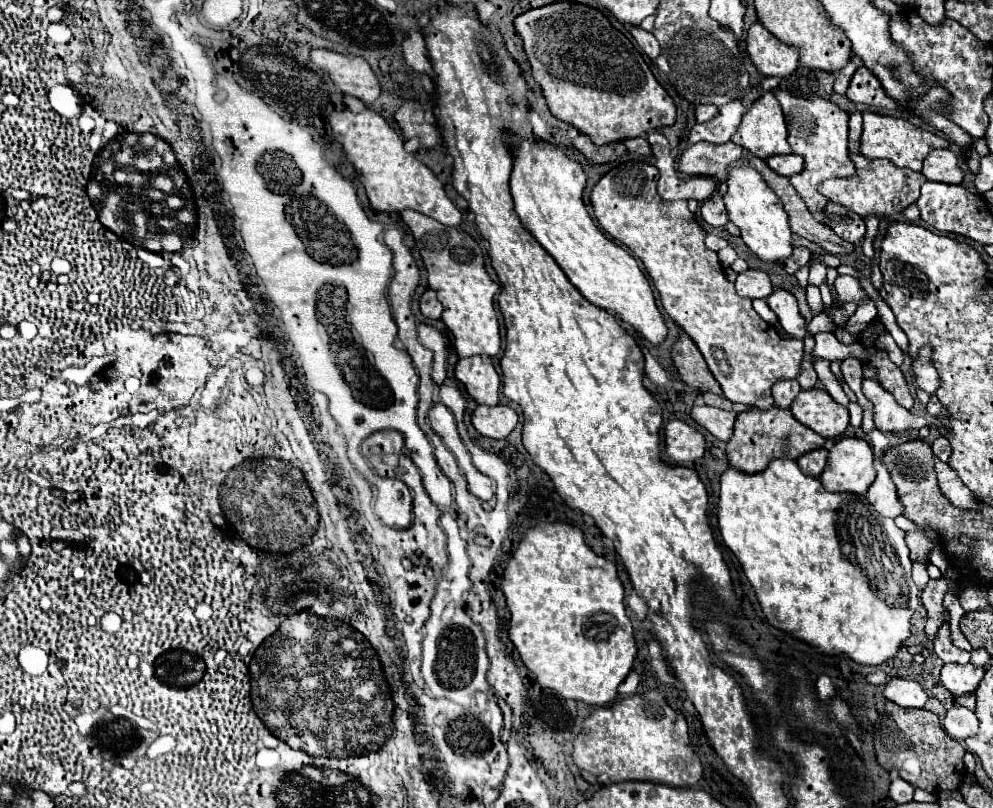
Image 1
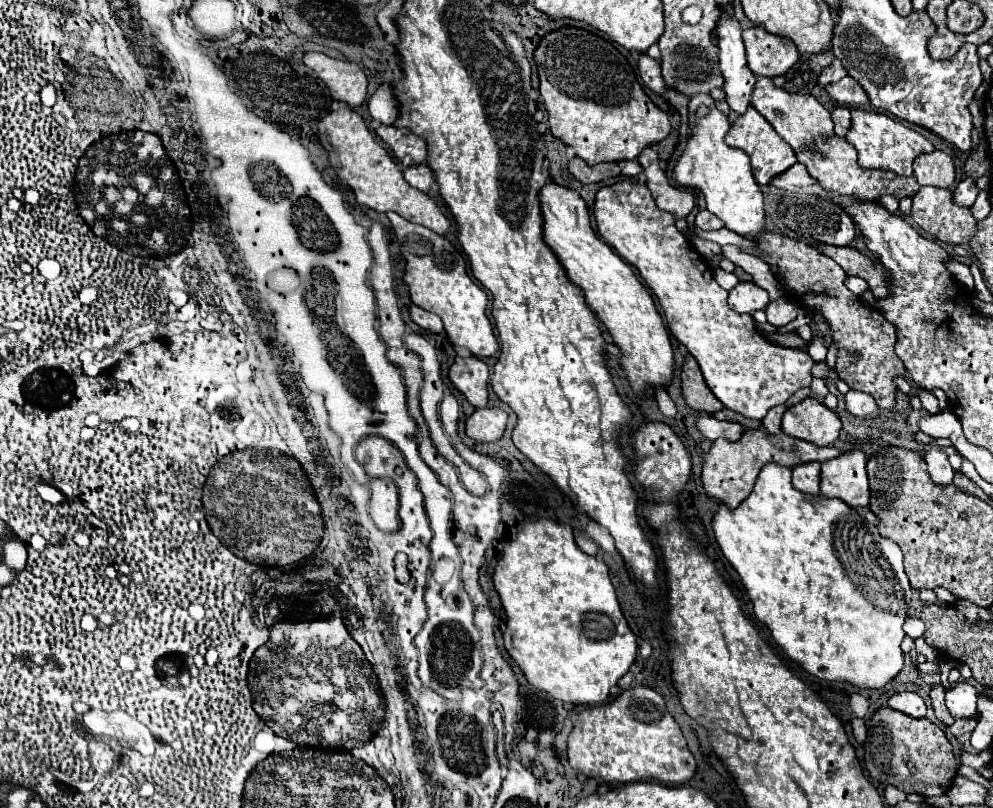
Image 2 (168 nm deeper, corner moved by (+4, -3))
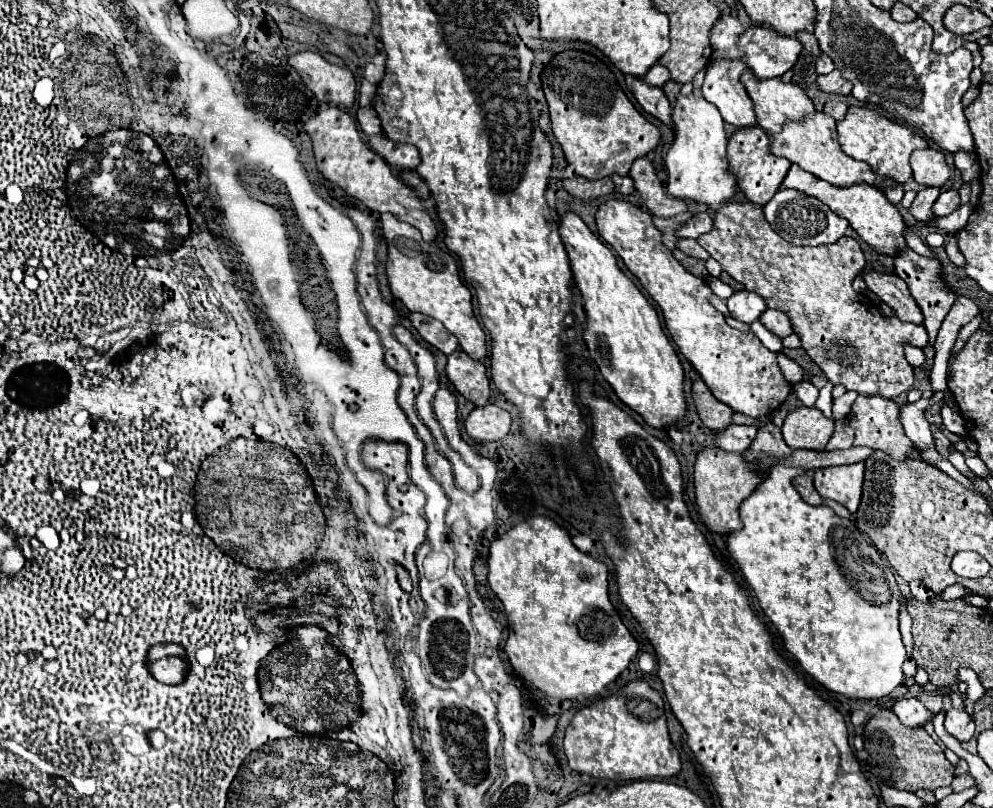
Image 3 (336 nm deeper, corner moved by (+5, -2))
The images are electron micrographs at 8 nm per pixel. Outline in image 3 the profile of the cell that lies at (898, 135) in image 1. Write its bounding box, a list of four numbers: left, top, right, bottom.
[838,106,928,182]

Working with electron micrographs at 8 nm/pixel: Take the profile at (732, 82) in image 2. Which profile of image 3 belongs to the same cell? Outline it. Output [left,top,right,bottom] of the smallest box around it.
[702,60,756,128]

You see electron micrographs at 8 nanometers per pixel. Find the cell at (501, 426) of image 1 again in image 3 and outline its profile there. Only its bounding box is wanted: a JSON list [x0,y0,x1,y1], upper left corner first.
[464,404,510,442]

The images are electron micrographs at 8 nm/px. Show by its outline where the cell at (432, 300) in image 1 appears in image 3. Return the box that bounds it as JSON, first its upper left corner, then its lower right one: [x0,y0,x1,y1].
[410,312,458,354]

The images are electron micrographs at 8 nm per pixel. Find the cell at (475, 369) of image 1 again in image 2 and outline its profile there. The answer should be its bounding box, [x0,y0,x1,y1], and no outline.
[449,357,489,407]

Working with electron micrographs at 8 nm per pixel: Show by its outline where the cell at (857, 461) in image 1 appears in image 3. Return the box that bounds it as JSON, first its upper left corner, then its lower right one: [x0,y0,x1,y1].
[814,462,864,512]

